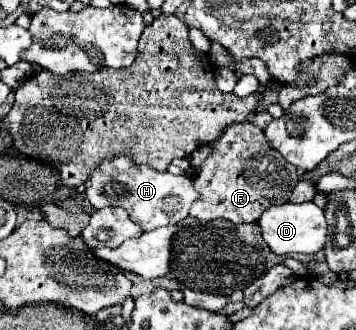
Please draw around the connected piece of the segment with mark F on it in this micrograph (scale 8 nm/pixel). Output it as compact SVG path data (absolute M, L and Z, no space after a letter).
M252 123L230 125L224 129L222 137L212 143L212 149L212 155L194 177L200 199L190 209L192 217L200 221L222 217L232 223L254 223L268 207L290 201L290 193L298 183L298 171L268 145L260 127Z

